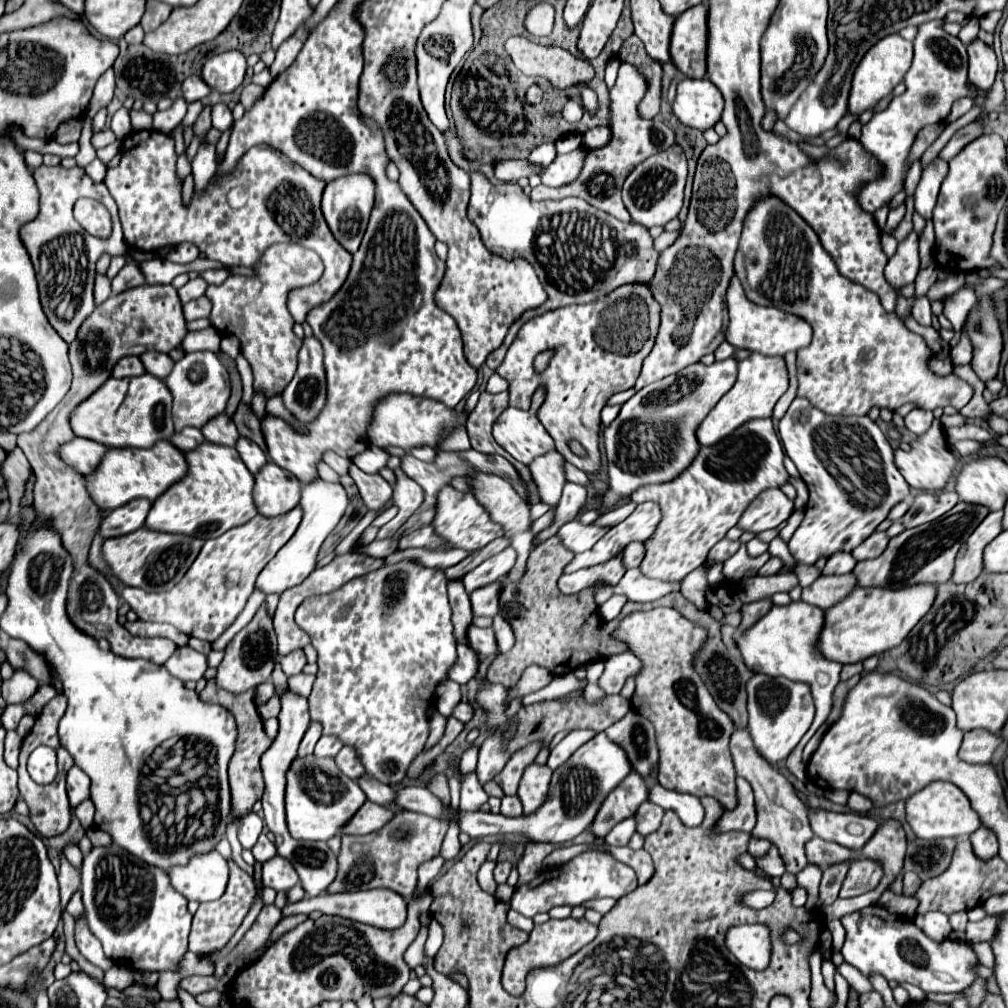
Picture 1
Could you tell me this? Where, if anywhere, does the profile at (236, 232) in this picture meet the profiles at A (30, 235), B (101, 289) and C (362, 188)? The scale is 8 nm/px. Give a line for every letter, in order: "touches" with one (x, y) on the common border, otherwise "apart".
A: touches (118, 214)
B: apart
C: touches (328, 225)

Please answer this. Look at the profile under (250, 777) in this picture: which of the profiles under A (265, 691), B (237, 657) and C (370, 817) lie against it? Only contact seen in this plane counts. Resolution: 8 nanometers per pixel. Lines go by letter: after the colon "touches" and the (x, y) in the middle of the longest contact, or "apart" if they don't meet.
A: touches (253, 698)
B: touches (230, 691)
C: apart

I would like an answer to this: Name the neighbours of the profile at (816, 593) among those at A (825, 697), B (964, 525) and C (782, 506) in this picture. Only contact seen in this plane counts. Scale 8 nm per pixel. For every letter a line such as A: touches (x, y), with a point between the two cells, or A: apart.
A: touches (813, 605)
B: touches (856, 578)
C: apart

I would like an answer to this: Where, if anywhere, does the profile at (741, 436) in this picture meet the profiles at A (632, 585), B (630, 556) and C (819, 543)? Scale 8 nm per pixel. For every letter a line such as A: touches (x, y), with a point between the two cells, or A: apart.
A: touches (656, 578)
B: touches (643, 554)
C: touches (779, 439)

